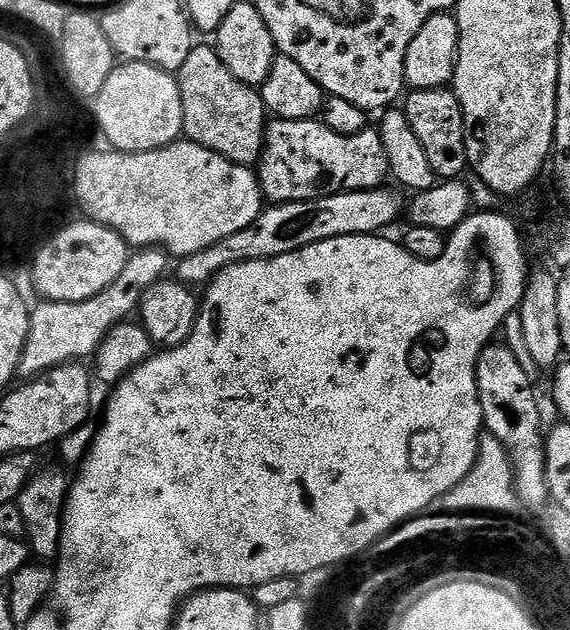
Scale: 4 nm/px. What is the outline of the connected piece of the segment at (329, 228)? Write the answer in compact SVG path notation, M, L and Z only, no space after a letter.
M396 188L357 189L354 193L332 193L330 197L320 197L314 201L282 201L262 208L261 214L243 231L235 231L235 235L227 235L227 239L219 239L211 247L203 251L195 251L195 255L180 258L176 276L190 287L204 286L227 267L238 265L244 261L271 259L279 255L287 255L291 251L299 251L311 243L319 243L323 239L336 237L356 237L373 235L384 225L389 225L397 216L402 216L403 201L396 193Z

